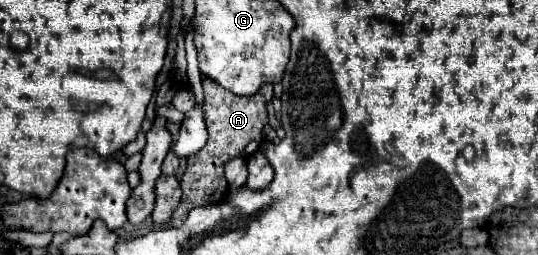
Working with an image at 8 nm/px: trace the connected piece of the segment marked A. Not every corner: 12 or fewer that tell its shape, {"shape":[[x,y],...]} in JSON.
{"shape":[[205,81],[209,141],[187,157],[183,197],[171,219],[179,227],[193,207],[227,195],[223,165],[261,145],[263,85],[235,97]]}

